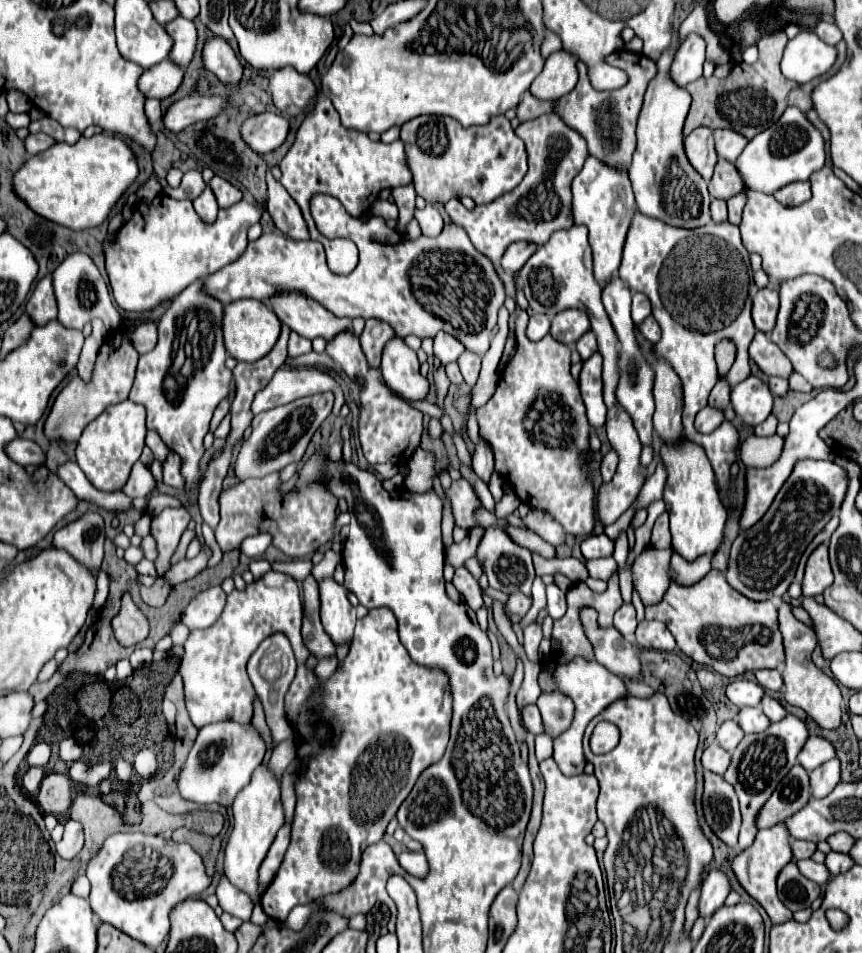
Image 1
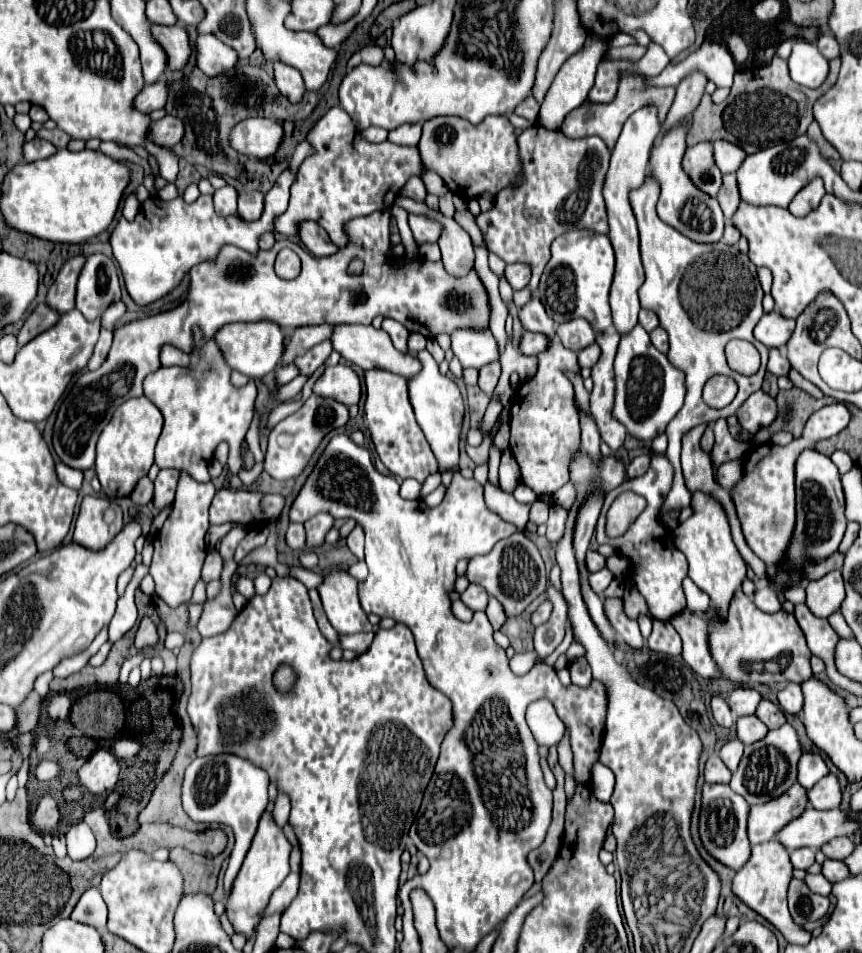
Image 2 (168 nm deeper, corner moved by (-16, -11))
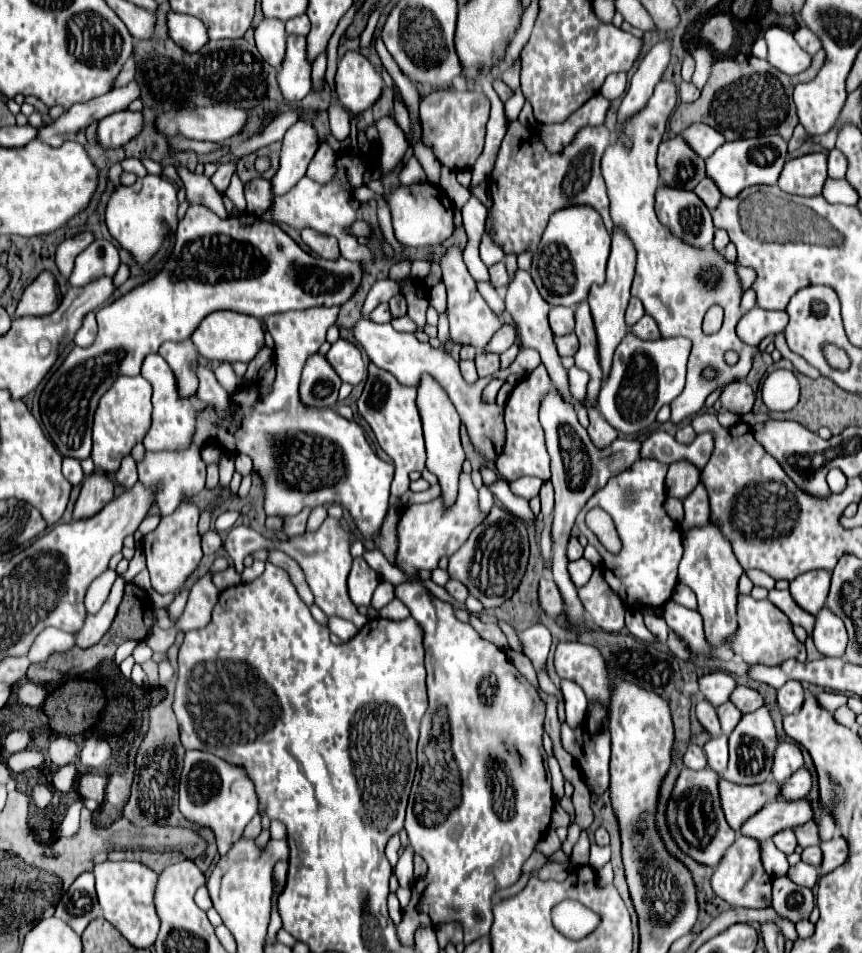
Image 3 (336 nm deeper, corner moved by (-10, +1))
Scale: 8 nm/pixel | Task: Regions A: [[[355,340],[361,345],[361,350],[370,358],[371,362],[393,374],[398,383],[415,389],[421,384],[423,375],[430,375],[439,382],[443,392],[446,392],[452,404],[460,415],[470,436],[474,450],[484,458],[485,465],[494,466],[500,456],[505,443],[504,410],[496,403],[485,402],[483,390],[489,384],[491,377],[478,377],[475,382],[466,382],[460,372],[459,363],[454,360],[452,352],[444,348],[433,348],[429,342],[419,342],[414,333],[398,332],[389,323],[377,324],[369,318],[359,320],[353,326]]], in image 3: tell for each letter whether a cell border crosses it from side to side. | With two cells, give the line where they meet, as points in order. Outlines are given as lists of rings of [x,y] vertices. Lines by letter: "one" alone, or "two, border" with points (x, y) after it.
A: one

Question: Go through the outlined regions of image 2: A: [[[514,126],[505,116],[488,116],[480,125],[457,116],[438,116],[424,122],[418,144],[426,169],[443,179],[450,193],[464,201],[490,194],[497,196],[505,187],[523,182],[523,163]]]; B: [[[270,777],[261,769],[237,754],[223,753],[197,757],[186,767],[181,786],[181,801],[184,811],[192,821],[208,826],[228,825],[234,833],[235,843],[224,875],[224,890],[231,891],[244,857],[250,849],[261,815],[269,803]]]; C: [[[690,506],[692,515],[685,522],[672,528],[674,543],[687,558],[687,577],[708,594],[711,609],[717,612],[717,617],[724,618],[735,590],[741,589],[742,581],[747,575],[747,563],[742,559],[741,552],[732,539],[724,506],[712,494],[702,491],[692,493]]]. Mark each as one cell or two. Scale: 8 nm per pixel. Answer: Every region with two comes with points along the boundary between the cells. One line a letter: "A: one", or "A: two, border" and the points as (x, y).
A: one
B: one
C: one

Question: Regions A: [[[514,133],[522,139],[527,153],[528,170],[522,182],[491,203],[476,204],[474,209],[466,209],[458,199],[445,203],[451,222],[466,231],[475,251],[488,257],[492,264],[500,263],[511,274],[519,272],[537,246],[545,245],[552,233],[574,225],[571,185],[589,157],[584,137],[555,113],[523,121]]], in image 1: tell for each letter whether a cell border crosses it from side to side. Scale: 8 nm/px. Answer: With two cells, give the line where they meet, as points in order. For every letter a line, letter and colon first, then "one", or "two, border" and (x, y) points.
A: two, border (536, 246), (527, 241), (512, 242), (500, 257), (500, 262)

